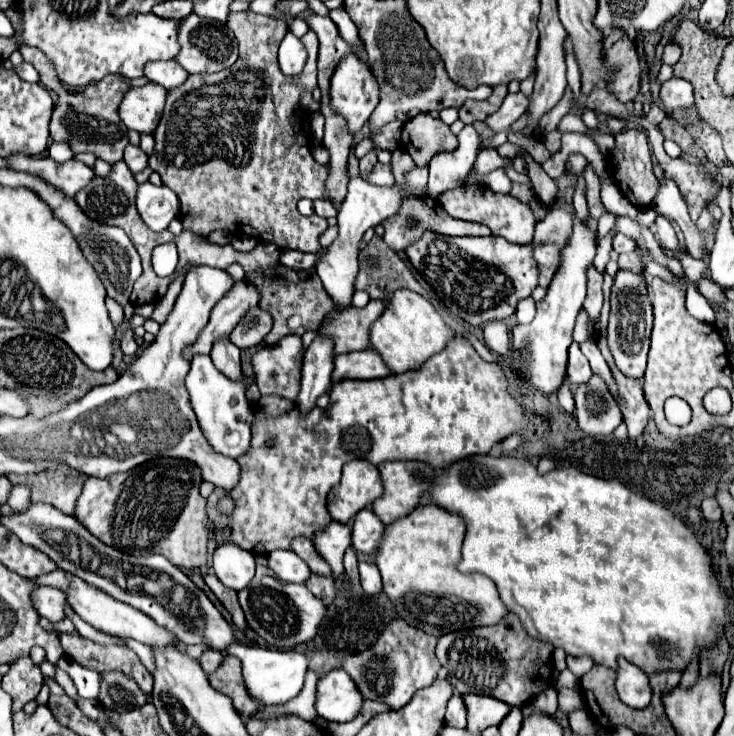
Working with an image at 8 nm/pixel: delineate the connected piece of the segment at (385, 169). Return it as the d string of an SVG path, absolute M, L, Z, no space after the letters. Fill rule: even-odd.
M375 164L373 172L369 174L369 182L371 184L377 184L377 186L391 186L395 184L395 178L393 178L393 172L391 172L391 164Z

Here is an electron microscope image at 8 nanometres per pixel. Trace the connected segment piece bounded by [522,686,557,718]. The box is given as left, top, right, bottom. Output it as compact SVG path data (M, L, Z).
M551 686L549 690L545 690L543 694L539 694L533 702L529 702L523 709L523 717L526 718L535 714L535 712L543 712L547 716L553 716L557 712L557 692L555 688Z

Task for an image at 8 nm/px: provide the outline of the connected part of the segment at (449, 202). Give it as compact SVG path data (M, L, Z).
M459 186L455 190L441 194L439 202L449 216L459 218L459 220L487 224L495 236L501 236L511 244L529 244L533 240L535 216L531 212L531 208L509 194L497 194L497 192L489 190L487 186L467 186L467 188Z

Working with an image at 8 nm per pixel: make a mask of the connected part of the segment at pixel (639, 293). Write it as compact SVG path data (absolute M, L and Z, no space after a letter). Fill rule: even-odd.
M619 270L619 274L615 276L613 290L611 290L611 314L609 314L609 324L607 324L607 342L609 342L609 350L615 358L617 368L629 378L643 378L643 372L645 372L651 326L653 326L651 310L653 308L649 302L647 286L641 282L641 278L635 272Z

